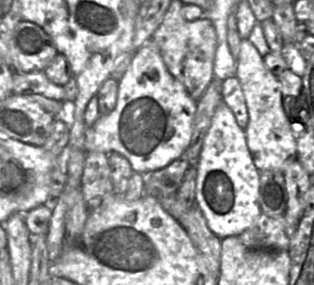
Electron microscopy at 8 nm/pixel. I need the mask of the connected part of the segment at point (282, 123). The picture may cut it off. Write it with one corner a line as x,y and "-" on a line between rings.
248,38
242,39
236,61
236,74
246,102
248,124
246,142
258,171
285,169
297,160
297,143
283,105
281,84
264,64
264,58

